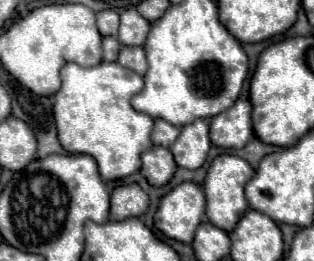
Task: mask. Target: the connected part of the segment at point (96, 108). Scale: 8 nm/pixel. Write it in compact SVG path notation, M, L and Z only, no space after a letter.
M68 62L60 70L62 88L54 94L54 122L62 148L70 154L90 154L104 180L120 180L140 170L140 156L146 152L154 120L136 112L130 104L132 96L144 88L144 80L120 66L118 62L102 62L86 68Z

